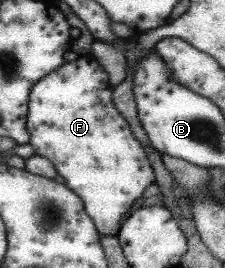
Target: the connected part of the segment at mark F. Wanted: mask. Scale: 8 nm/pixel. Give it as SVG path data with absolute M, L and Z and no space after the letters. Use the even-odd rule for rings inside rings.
M83 56L77 62L63 64L59 70L55 70L55 74L47 74L47 78L34 85L30 94L27 127L30 132L29 144L34 154L47 158L55 166L58 175L65 179L66 185L81 196L86 213L94 220L98 234L117 237L127 212L141 198L145 188L155 183L156 177L147 160L147 153L143 152L143 146L133 138L129 124L111 100L113 96L105 70L95 58Z

